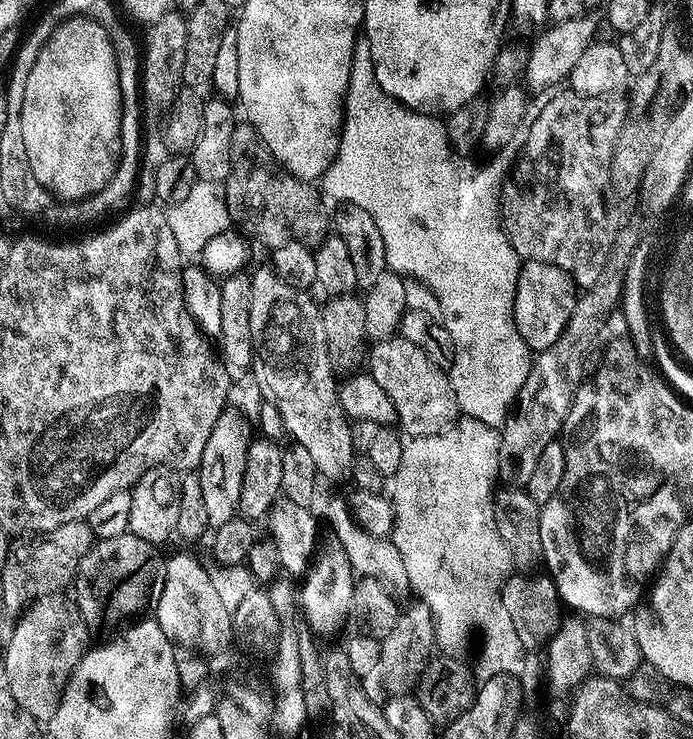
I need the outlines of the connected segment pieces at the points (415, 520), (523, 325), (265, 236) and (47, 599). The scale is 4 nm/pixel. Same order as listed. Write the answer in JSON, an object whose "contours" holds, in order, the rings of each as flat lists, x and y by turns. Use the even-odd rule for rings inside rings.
{"contours":[[[461,415,450,427,438,434,426,434,425,436,414,436,405,439,404,449,402,450,402,463,398,465,396,473,390,477,390,499,392,509,396,514,396,525,392,528,390,539,394,542,394,546,398,546,398,554,402,554,402,562,406,562,408,587,430,606,430,610,434,614,436,642,445,653,455,653,457,651,455,648,467,638,468,631,475,624,484,624,484,642,486,646,484,648,484,661,480,664,479,679,481,681,489,680,491,676,501,674,517,678,523,677,522,674,528,668,528,656,530,656,529,649,522,646,522,638,518,638,518,634,514,630,514,622,510,622,510,614,506,614,506,606,502,606,502,598,500,597,504,577,513,571,514,565,512,555,506,550,506,542,502,542,502,534,498,534,498,522,494,522,494,506,492,505,494,483,492,484,492,479,495,481,498,476,499,444,500,432,497,429,486,426,484,422,478,422,469,416]],[[525,260,521,263,514,294,514,322,518,334,522,334,526,346,533,354,546,350,561,337,574,312,577,297,577,286,566,270,550,266,550,262]],[[238,122,234,126,234,134,230,137,230,174,223,182,222,191,229,221,249,241,264,244,269,240,272,246,281,243,280,224,292,231,289,232,291,239,309,246,322,243,329,235,330,212,328,216,317,185,285,172,269,156,268,149,261,144,260,136,250,123]],[[53,594,44,596,41,600,36,600,31,608,19,617,16,630,4,650,4,680,7,690,14,694,14,699,18,701,18,706,22,710,34,714,34,718,41,722,47,722,58,714,60,699,64,693,64,687,68,685,68,679,74,674,78,662,82,662,85,652,90,647,90,633,86,625,82,622,80,613,76,611,71,603,63,600,63,595]]]}

